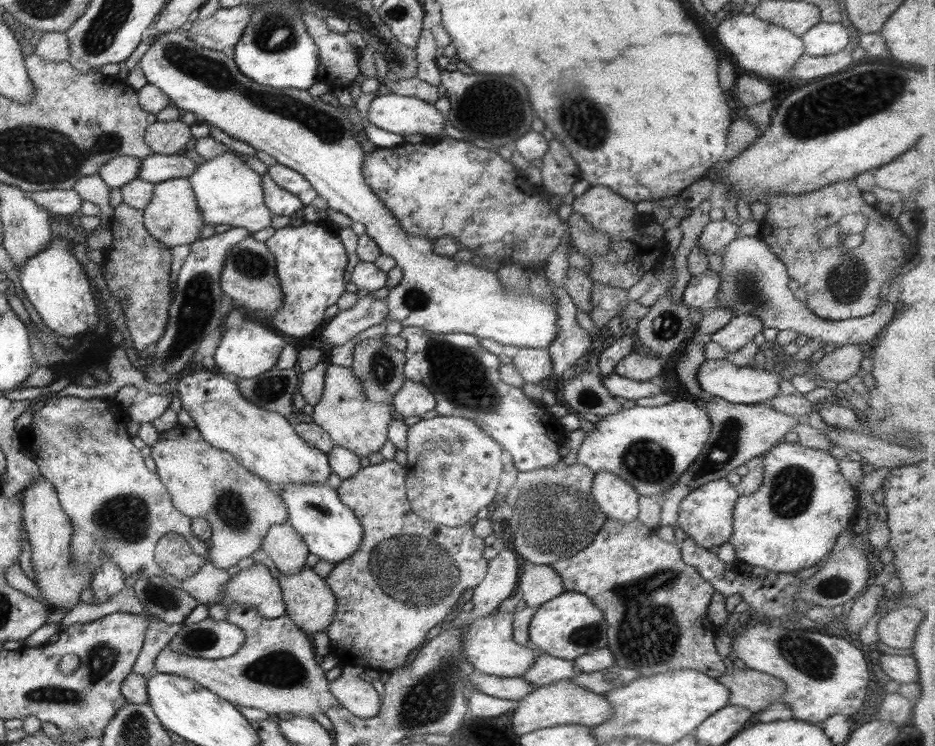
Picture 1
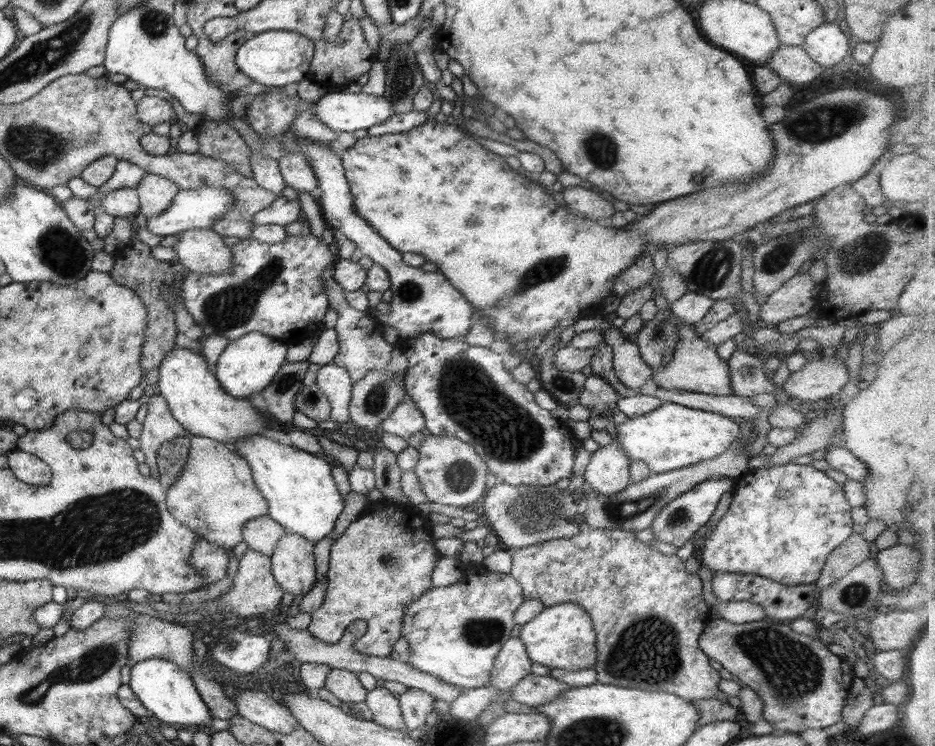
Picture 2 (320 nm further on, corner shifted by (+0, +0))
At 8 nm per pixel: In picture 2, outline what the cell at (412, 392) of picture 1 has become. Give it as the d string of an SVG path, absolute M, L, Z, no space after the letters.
M410 399L403 400L395 406L380 426L383 432L401 439L407 439L411 434L425 430L423 415Z

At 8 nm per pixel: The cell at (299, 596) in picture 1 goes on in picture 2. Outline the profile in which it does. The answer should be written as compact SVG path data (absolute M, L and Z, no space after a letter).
M285 532L275 543L270 556L270 571L285 593L305 595L315 585L312 542Z

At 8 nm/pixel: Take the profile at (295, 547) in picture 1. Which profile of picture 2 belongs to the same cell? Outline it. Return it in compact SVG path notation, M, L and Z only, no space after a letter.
M265 514L244 522L241 536L247 549L271 556L277 539L285 532L280 524Z

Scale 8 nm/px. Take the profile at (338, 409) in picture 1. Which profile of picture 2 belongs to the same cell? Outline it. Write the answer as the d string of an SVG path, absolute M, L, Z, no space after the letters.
M332 363L321 365L315 371L315 383L317 389L326 396L330 404L330 420L337 422L349 422L348 404L351 396L351 379L345 369Z

